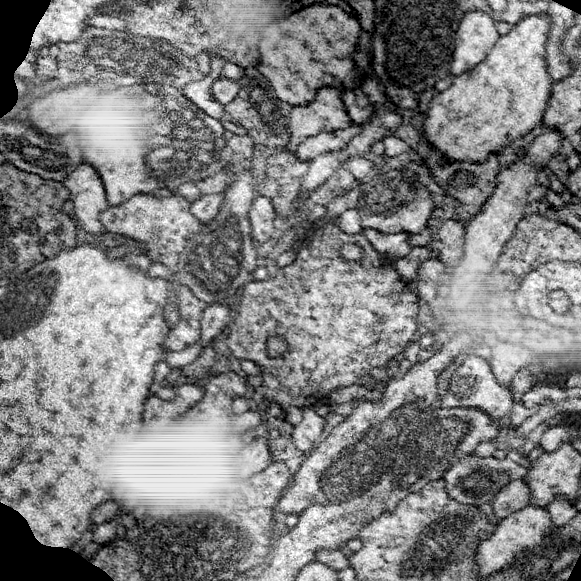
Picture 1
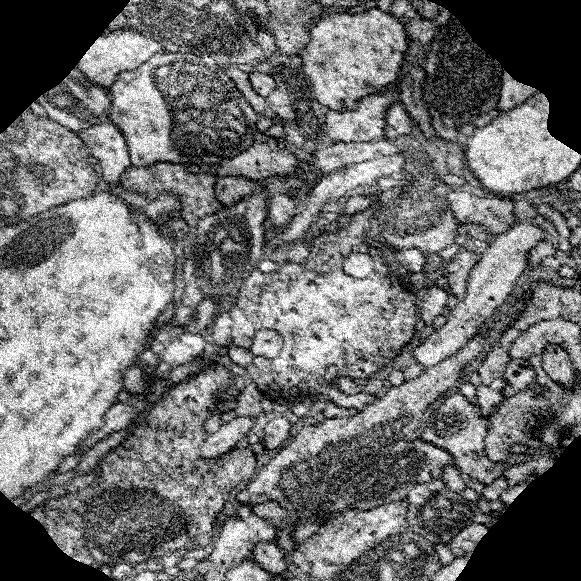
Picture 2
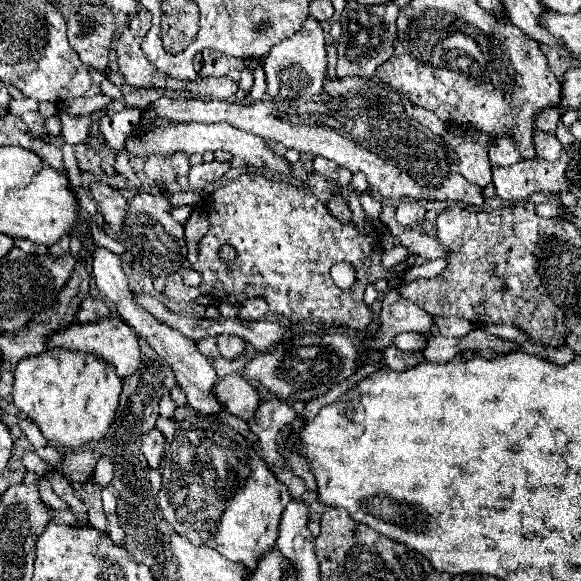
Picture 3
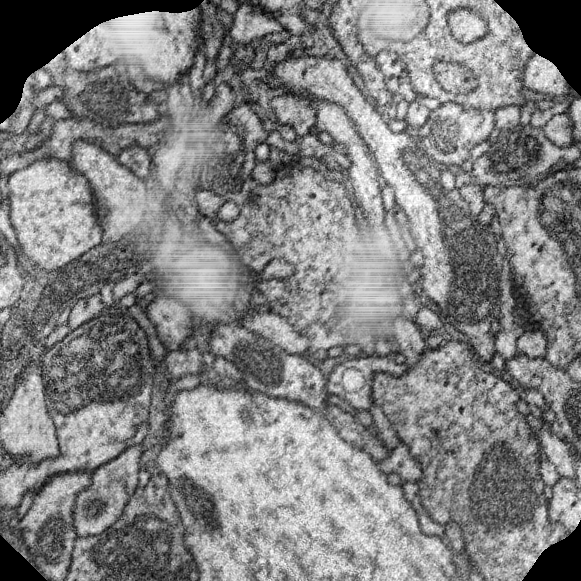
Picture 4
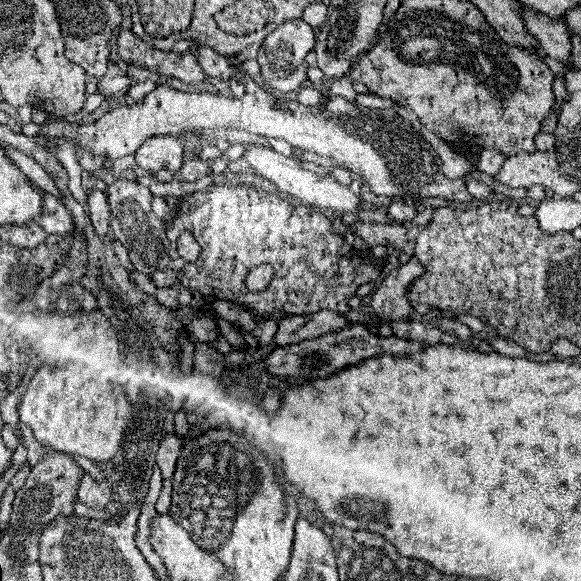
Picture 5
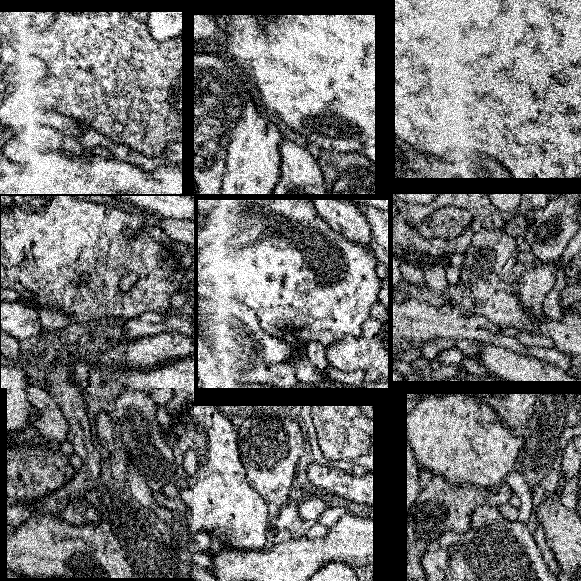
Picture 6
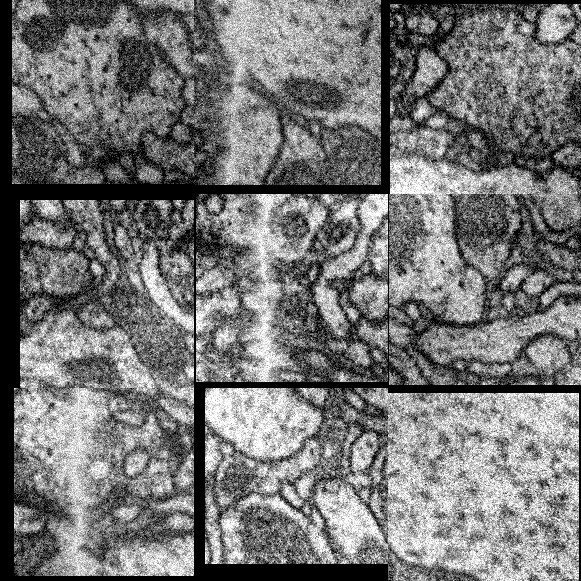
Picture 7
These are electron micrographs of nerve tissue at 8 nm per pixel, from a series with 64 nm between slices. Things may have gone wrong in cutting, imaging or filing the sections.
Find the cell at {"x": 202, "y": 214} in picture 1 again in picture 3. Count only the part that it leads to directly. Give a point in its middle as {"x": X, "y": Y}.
{"x": 242, "y": 400}

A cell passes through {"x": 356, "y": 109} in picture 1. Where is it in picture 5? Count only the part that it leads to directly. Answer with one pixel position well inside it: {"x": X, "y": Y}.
{"x": 74, "y": 298}

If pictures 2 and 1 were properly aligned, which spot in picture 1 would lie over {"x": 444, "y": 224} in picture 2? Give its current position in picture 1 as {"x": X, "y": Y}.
{"x": 427, "y": 194}

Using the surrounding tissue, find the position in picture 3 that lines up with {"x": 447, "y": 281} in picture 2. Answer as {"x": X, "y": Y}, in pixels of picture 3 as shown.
{"x": 185, "y": 175}

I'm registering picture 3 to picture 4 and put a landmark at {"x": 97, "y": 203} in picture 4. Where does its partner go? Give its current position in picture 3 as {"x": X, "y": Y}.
{"x": 91, "y": 364}

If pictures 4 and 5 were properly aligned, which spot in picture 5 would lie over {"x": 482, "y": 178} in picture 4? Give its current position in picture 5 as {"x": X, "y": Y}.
{"x": 340, "y": 72}

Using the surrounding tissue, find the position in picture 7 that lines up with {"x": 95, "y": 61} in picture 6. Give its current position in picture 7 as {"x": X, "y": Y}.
{"x": 491, "y": 62}

